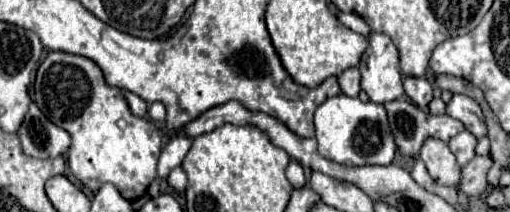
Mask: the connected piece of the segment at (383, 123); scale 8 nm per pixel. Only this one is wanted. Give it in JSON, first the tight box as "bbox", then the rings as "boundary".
{"bbox":[314,94,396,166],"boundary":[[[338,94],[328,98],[322,106],[318,106],[314,114],[314,126],[318,152],[336,164],[366,166],[366,164],[390,164],[394,160],[396,144],[392,140],[386,110],[382,104],[362,102],[360,98]]]}

